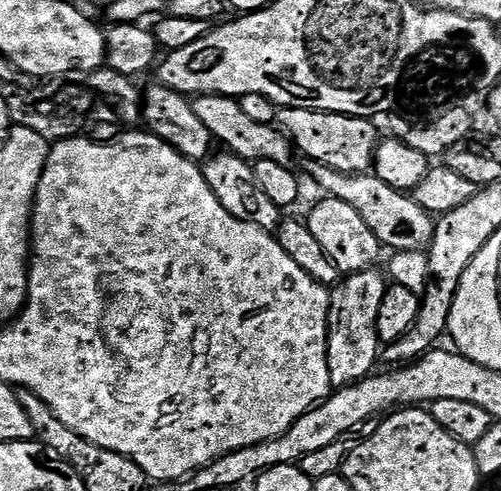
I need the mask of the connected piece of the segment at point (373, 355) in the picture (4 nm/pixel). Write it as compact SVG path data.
M380 269L359 271L347 276L331 292L332 304L328 318L328 368L333 388L348 387L367 379L377 370L376 359L381 358L382 344L378 337L378 308L390 286L385 272Z

